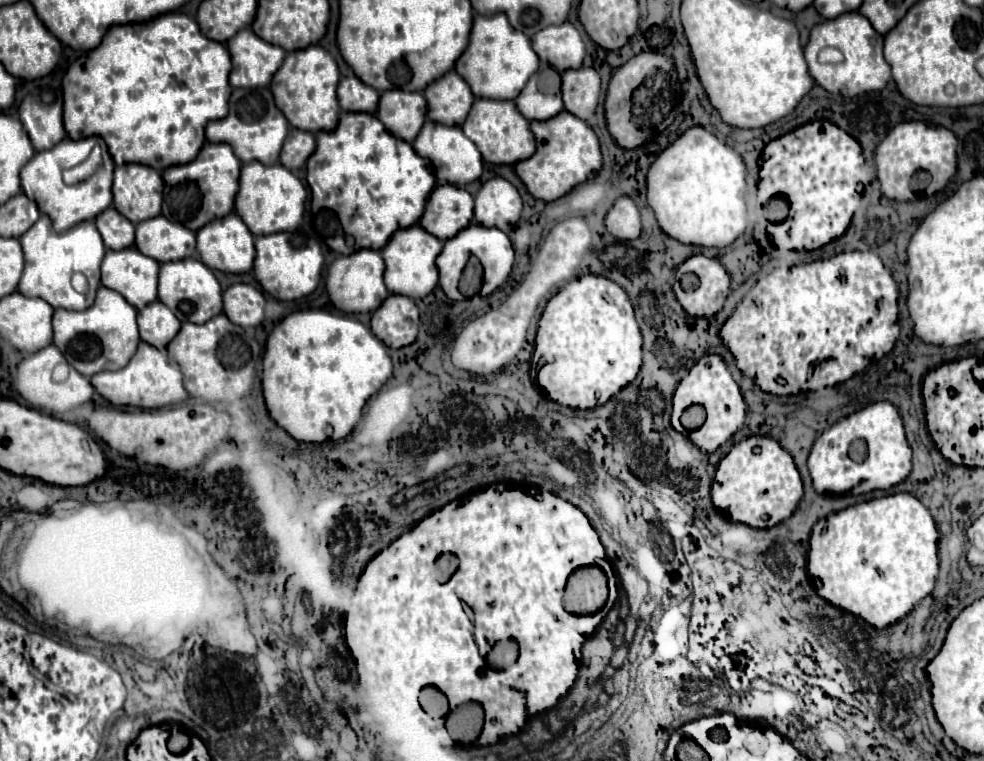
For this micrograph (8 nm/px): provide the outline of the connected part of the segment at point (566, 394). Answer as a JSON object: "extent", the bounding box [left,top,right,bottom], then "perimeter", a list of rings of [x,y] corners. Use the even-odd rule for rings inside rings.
{"extent":[531,276,641,410],"perimeter":[[[581,276],[545,306],[536,331],[531,378],[563,406],[591,410],[631,384],[641,368],[641,332],[627,292],[609,278]]]}

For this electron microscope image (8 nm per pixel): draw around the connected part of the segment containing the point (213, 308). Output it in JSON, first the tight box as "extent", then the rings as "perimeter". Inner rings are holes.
{"extent":[159,258,223,324],"perimeter":[[[183,258],[175,262],[165,262],[159,268],[159,300],[179,316],[181,322],[193,322],[193,324],[205,324],[213,316],[223,312],[221,302],[221,286],[201,260],[197,258]]]}

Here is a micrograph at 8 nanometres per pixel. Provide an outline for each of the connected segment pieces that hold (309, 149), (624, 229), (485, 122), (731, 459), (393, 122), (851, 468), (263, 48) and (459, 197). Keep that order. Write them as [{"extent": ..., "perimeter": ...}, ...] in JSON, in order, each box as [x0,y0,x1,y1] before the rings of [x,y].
[{"extent":[281,128,315,170],"perimeter":[[[291,128],[291,132],[287,134],[287,140],[283,144],[281,164],[285,168],[297,170],[307,162],[307,158],[313,154],[313,150],[315,150],[315,136],[311,132]]]},{"extent":[605,196,641,240],"perimeter":[[[621,196],[605,216],[607,230],[619,240],[633,240],[641,234],[639,208],[629,196]]]},{"extent":[461,98,535,164],"perimeter":[[[477,98],[461,128],[489,164],[517,164],[535,152],[535,136],[529,128],[529,122],[519,114],[511,100]]]},{"extent":[711,436,803,528],"perimeter":[[[751,436],[741,440],[739,444],[735,444],[731,448],[731,452],[719,462],[717,466],[717,474],[711,486],[711,500],[713,506],[721,512],[727,514],[727,518],[731,522],[743,522],[751,528],[771,528],[777,526],[779,522],[783,522],[785,518],[789,518],[799,502],[803,494],[803,484],[801,484],[801,476],[799,470],[793,462],[793,458],[771,438],[765,436]]]},{"extent":[377,90,427,140],"perimeter":[[[391,90],[381,94],[377,116],[379,120],[383,120],[383,126],[401,140],[415,140],[417,132],[425,122],[425,114],[427,102],[421,92]]]},{"extent":[809,402,911,496],"perimeter":[[[875,402],[825,430],[809,454],[809,472],[817,494],[841,496],[851,492],[887,490],[903,482],[911,472],[911,448],[905,438],[897,408],[889,402]]]},{"extent":[229,30,285,88],"perimeter":[[[253,30],[237,32],[229,42],[233,70],[229,76],[231,86],[259,88],[267,86],[285,58],[285,50],[259,38]]]},{"extent":[421,184,473,240],"perimeter":[[[453,184],[435,186],[427,200],[427,208],[421,216],[421,226],[439,236],[439,240],[453,238],[459,230],[471,224],[473,196]]]}]

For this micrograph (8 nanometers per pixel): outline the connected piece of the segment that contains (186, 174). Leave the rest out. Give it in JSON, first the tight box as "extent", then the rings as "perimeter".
{"extent":[163,142,241,232],"perimeter":[[[205,142],[193,162],[163,170],[163,216],[193,232],[197,232],[199,228],[203,228],[203,224],[219,216],[227,216],[233,210],[233,200],[239,188],[239,170],[241,162],[237,160],[229,144]]]}

